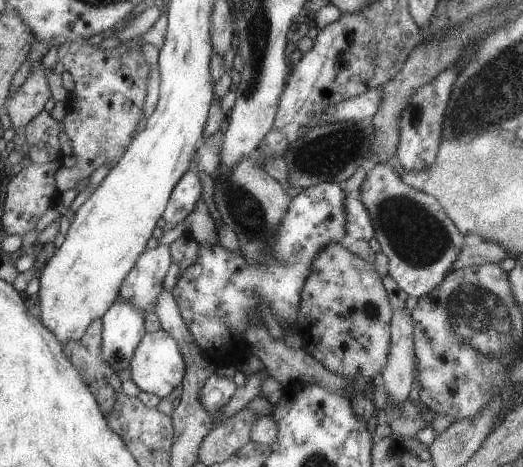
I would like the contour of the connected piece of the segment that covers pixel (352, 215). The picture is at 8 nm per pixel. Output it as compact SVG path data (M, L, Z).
M347 196L343 209L346 215L344 225L349 240L369 241L373 237L373 224L368 209L360 199Z

